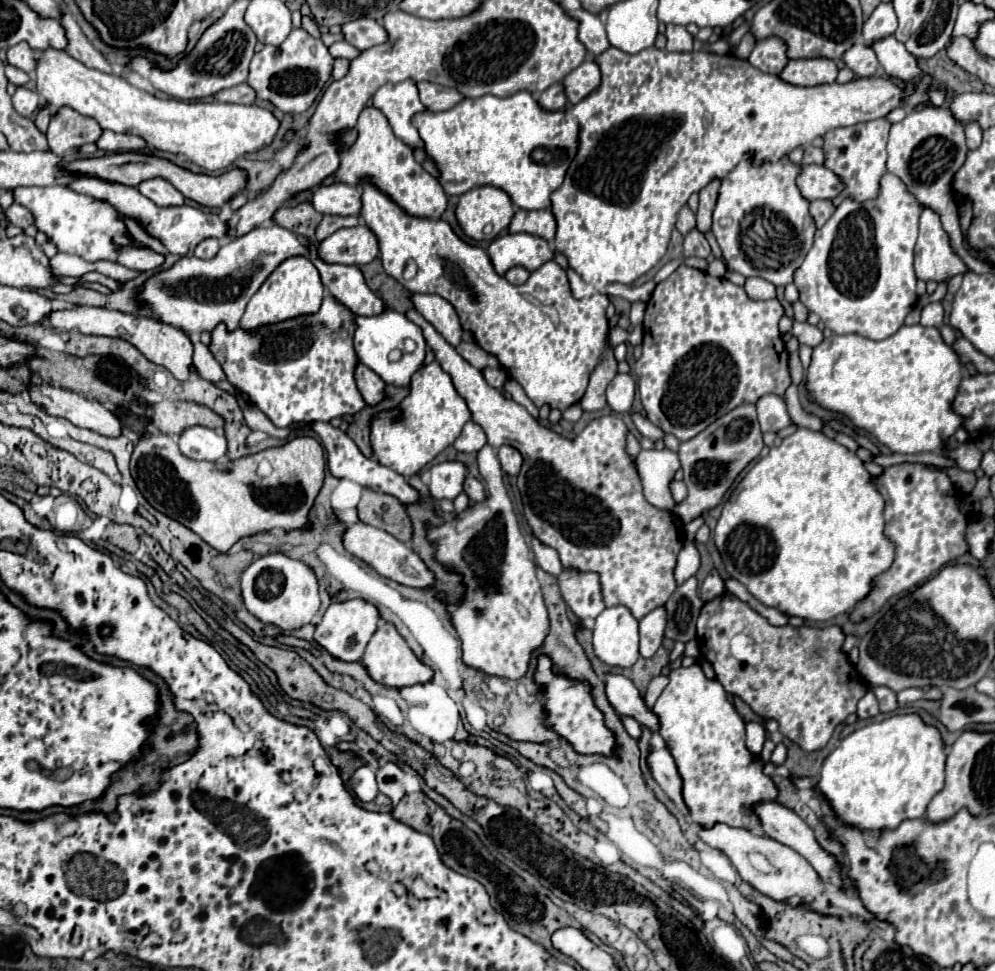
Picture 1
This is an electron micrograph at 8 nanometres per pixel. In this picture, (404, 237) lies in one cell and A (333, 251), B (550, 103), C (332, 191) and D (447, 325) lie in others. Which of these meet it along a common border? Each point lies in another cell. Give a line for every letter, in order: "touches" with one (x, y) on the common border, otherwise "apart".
A: touches (375, 236)
B: apart
C: touches (360, 200)
D: touches (445, 300)

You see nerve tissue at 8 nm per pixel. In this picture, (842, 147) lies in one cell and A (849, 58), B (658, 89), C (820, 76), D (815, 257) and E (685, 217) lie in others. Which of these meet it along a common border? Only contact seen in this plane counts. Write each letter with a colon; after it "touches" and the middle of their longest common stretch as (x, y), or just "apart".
A: apart
B: touches (853, 124)
C: apart
D: touches (864, 200)
E: apart

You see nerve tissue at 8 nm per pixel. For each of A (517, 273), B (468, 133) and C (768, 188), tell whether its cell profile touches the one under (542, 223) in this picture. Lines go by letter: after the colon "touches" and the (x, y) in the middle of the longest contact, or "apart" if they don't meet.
A: apart
B: touches (532, 210)
C: apart

